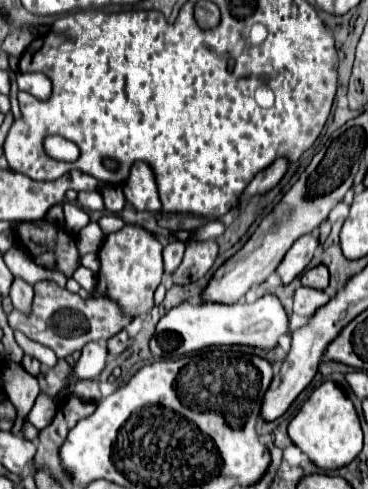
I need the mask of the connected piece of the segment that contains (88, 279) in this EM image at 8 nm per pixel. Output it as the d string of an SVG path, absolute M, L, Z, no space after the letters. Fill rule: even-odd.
M79 266L75 272L73 272L73 278L81 284L81 288L85 288L87 294L93 292L93 282L95 282L95 274L89 272L89 268L85 266Z

